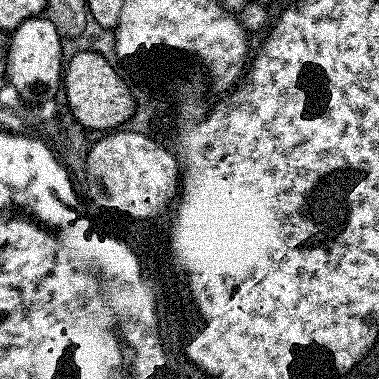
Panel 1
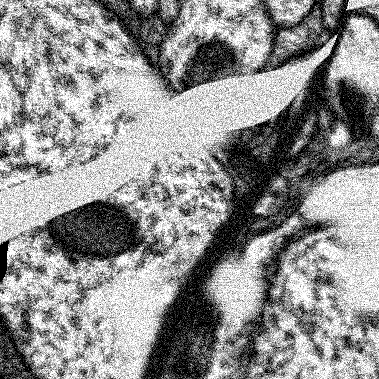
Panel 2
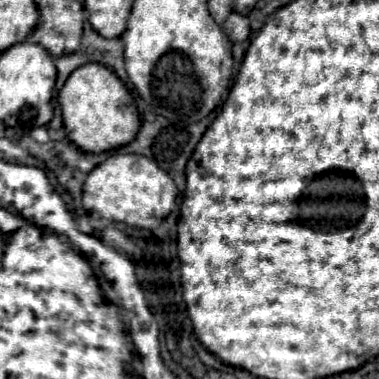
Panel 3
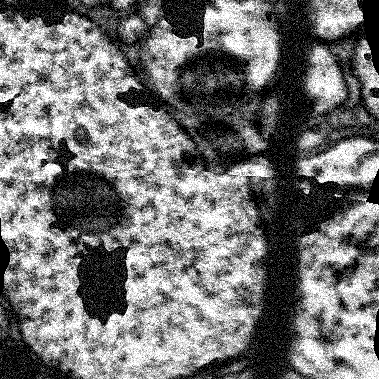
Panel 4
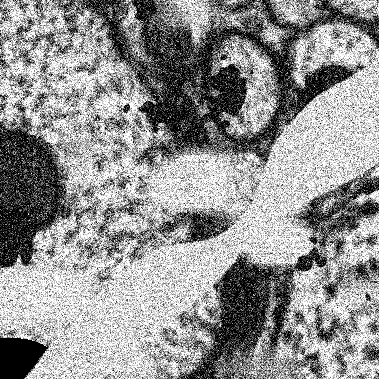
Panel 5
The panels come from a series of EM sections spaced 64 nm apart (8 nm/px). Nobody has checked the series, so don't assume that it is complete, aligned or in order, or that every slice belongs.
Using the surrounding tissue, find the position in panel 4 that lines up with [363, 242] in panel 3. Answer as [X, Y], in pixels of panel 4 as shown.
[61, 243]

